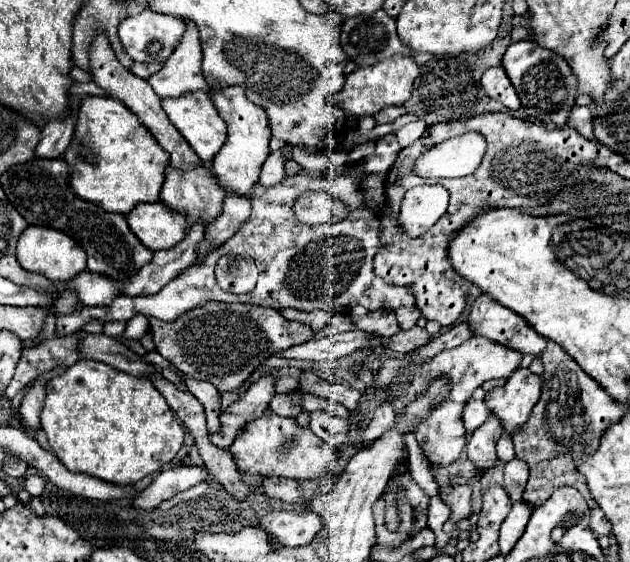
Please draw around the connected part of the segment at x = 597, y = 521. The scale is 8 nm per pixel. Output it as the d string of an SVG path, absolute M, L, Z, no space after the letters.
M593 501L589 507L591 507L591 529L593 529L597 535L609 535L609 533L611 533L611 525L609 525L609 521L605 519L601 507L599 507L595 501Z

